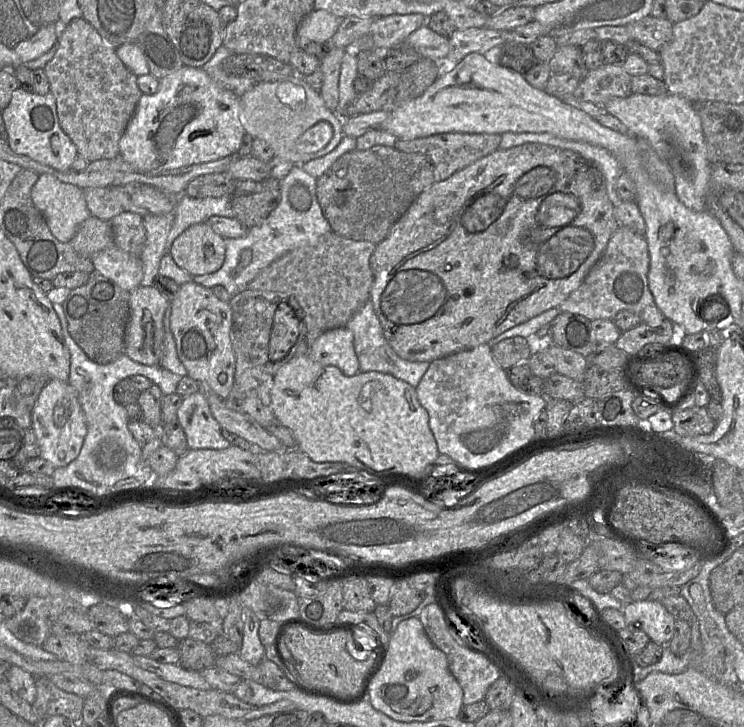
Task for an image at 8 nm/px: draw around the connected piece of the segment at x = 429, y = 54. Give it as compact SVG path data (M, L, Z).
M425 24L412 32L401 46L414 49L421 58L444 64L449 52L449 39L437 34Z

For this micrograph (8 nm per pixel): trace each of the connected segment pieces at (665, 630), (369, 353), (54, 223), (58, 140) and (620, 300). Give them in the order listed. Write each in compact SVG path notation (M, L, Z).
M633 601L624 609L626 628L634 632L634 623L642 623L643 630L657 644L668 644L674 634L675 618L661 601Z
M369 299L362 308L350 319L347 327L354 334L354 348L360 363L359 372L378 371L391 374L394 377L417 387L421 378L429 368L430 362L408 361L399 357L384 336L380 320L375 312L374 305Z
M42 174L31 190L32 200L60 242L70 242L78 227L91 216L83 189Z
M18 88L13 92L8 106L2 110L2 116L8 134L8 145L13 152L58 171L71 170L78 157L77 147L60 126L56 100L51 92L38 95Z
M619 225L610 237L601 258L589 271L581 285L559 307L554 308L559 308L559 313L570 312L582 315L591 321L596 319L613 319L618 312L629 310L637 314L642 323L646 323L652 327L659 326L665 317L657 307L648 286L649 266L650 256L645 236L638 234L626 226Z

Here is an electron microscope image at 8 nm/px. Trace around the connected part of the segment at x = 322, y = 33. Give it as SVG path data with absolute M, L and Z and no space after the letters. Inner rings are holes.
M314 10L300 23L297 33L297 47L309 42L329 43L343 19L326 10Z

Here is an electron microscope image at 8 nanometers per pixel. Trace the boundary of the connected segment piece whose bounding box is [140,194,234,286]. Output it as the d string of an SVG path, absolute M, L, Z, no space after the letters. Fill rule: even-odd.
M185 194L176 196L176 205L174 211L165 215L146 215L143 217L144 228L146 232L146 242L140 255L143 263L143 279L141 286L153 286L153 280L159 272L160 261L162 257L169 252L174 240L190 226L205 222L212 216L234 217L232 205L232 196L222 196L218 198L191 198Z

